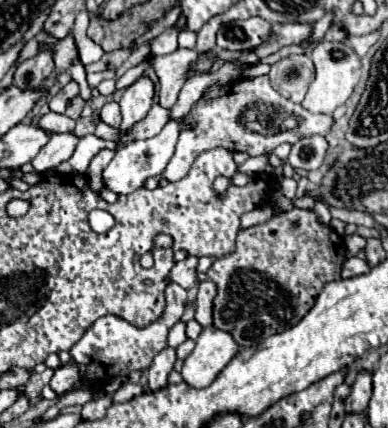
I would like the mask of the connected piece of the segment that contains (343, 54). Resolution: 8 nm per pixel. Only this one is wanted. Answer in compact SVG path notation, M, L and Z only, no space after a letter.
M320 42L310 58L316 66L316 78L310 84L302 106L314 114L332 114L352 96L352 90L360 80L360 58L344 42Z

